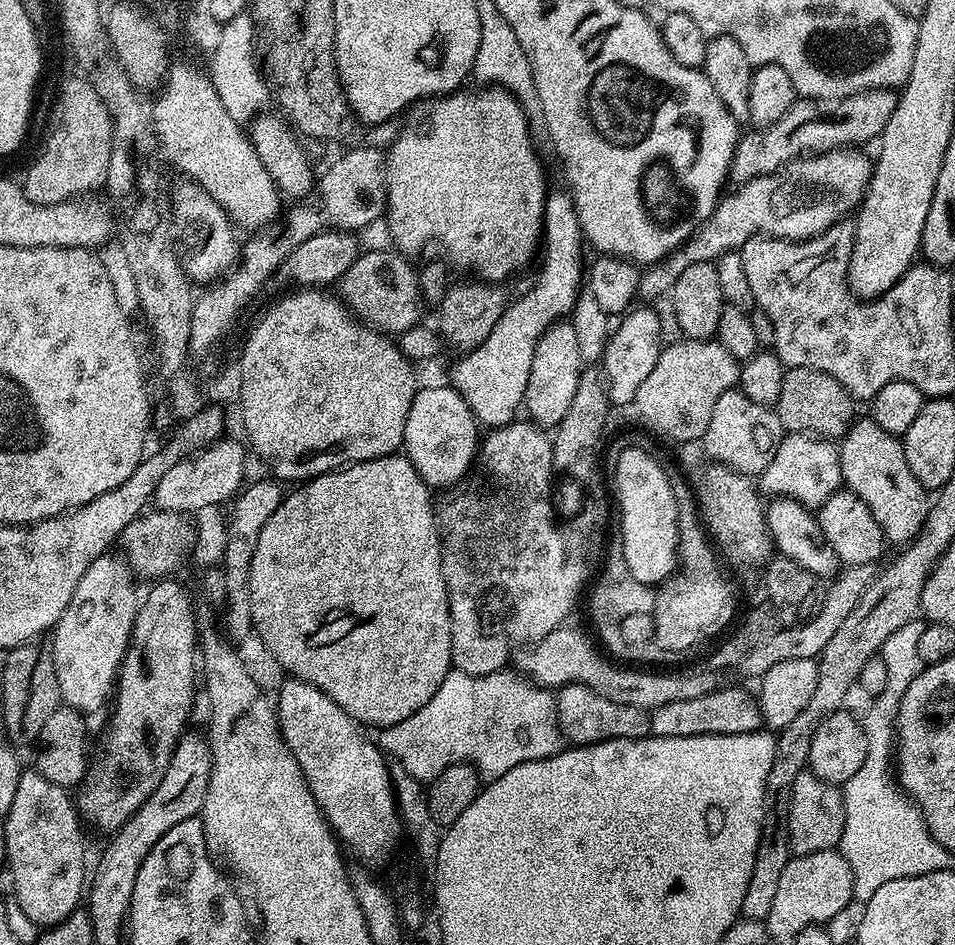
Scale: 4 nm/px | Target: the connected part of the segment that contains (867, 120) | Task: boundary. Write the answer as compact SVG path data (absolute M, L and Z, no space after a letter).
M872 88L869 92L855 92L853 96L842 96L839 100L797 99L791 110L778 122L768 128L756 128L739 137L732 159L731 179L737 185L752 180L755 176L765 176L783 168L789 160L797 159L805 154L829 152L835 148L864 146L867 140L875 141L884 131L886 122L890 122L890 114L894 114L894 106L898 99L897 93L890 88Z

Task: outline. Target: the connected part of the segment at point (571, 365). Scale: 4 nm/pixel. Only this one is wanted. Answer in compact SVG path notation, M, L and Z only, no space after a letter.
M557 322L541 335L530 363L526 397L526 410L537 425L552 430L566 417L567 406L574 399L578 373L582 361L578 354L578 342L574 342L574 326L571 322Z

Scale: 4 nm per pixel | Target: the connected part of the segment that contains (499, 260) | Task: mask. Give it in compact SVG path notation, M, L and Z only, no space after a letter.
M480 86L477 92L457 90L443 96L434 96L411 105L407 113L408 125L399 129L396 141L386 152L386 221L388 232L397 249L404 254L420 252L431 240L440 240L440 244L448 252L456 255L456 264L460 268L469 268L477 272L479 279L484 282L504 282L507 276L515 274L519 268L524 268L532 260L542 244L542 229L544 227L544 202L550 192L548 180L544 177L544 164L536 153L534 133L528 126L528 115L512 93L499 86Z

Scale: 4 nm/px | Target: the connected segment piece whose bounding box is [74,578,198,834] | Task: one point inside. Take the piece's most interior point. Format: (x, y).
(157, 680)

